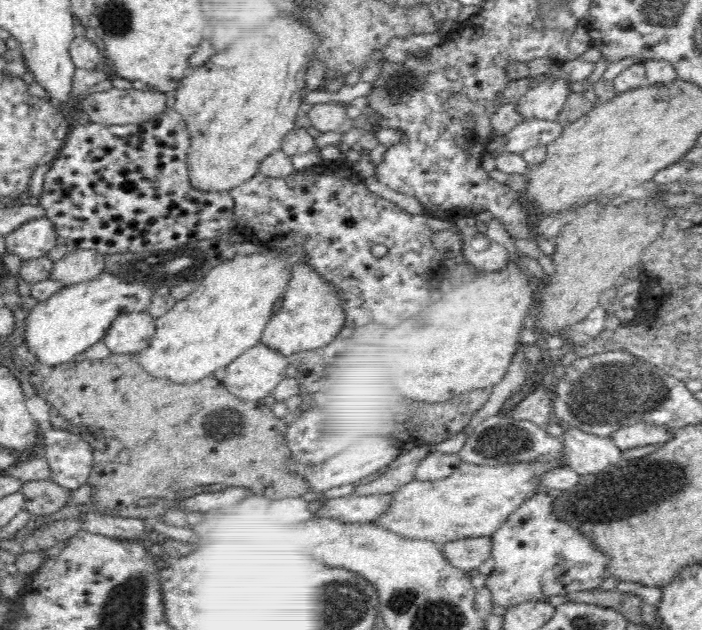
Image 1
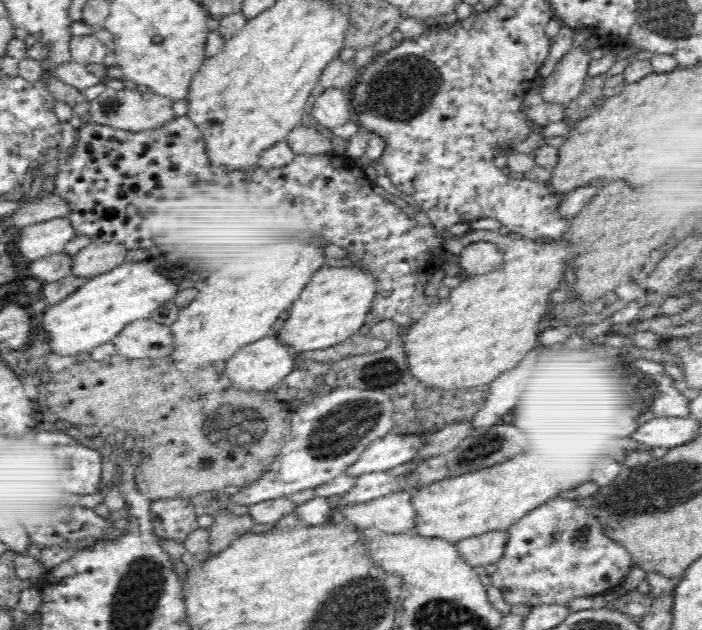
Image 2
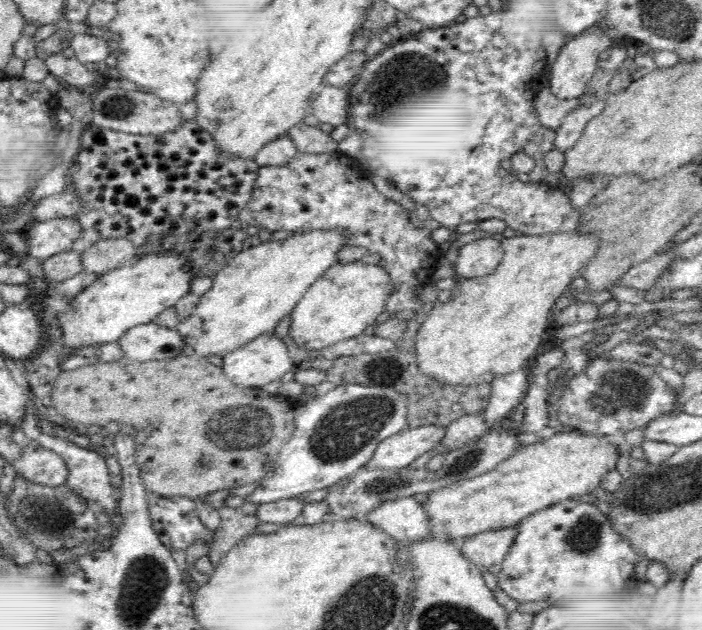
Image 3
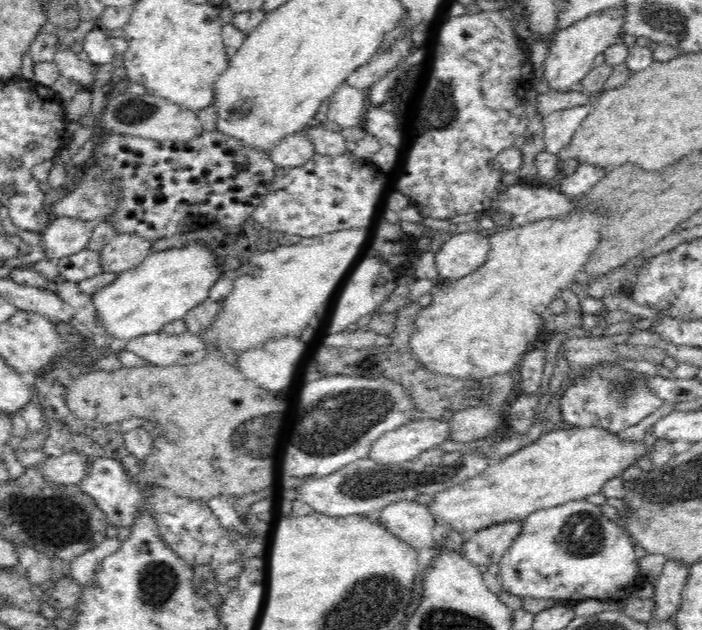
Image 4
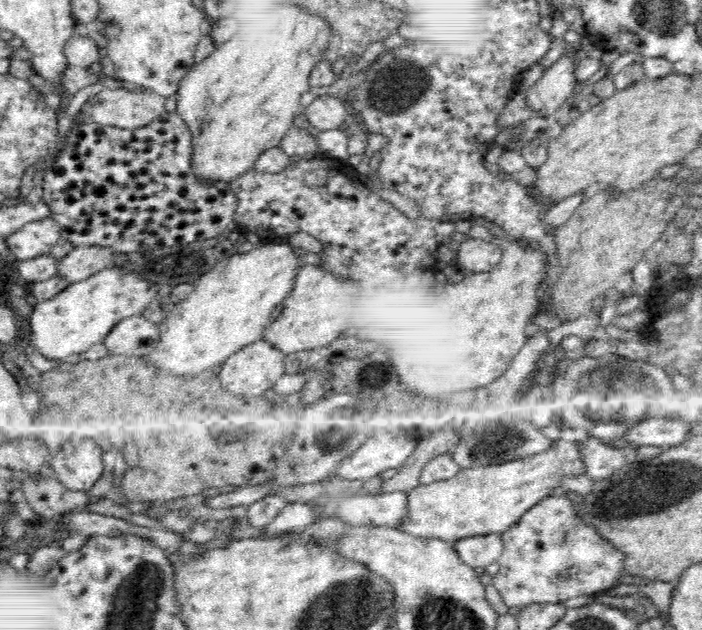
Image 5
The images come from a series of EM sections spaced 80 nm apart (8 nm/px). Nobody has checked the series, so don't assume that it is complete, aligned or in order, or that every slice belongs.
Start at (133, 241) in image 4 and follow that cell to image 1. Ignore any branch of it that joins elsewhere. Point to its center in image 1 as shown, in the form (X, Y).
(78, 267)

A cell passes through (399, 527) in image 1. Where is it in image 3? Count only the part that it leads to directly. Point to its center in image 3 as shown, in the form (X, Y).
(482, 513)

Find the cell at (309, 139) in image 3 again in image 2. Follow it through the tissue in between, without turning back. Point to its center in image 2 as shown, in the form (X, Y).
(304, 141)

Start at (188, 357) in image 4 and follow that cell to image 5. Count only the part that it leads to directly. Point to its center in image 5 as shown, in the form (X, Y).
(137, 336)

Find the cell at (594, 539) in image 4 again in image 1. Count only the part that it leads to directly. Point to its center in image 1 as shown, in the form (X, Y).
(536, 557)

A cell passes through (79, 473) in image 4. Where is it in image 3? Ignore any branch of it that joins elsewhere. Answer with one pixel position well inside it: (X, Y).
(38, 465)

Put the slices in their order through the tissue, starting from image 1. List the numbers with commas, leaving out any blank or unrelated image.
1, 5, 2, 3, 4

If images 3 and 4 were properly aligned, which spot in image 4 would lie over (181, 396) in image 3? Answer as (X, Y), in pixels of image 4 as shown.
(198, 401)

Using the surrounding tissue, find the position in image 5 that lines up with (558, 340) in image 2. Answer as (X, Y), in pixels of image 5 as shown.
(554, 340)

